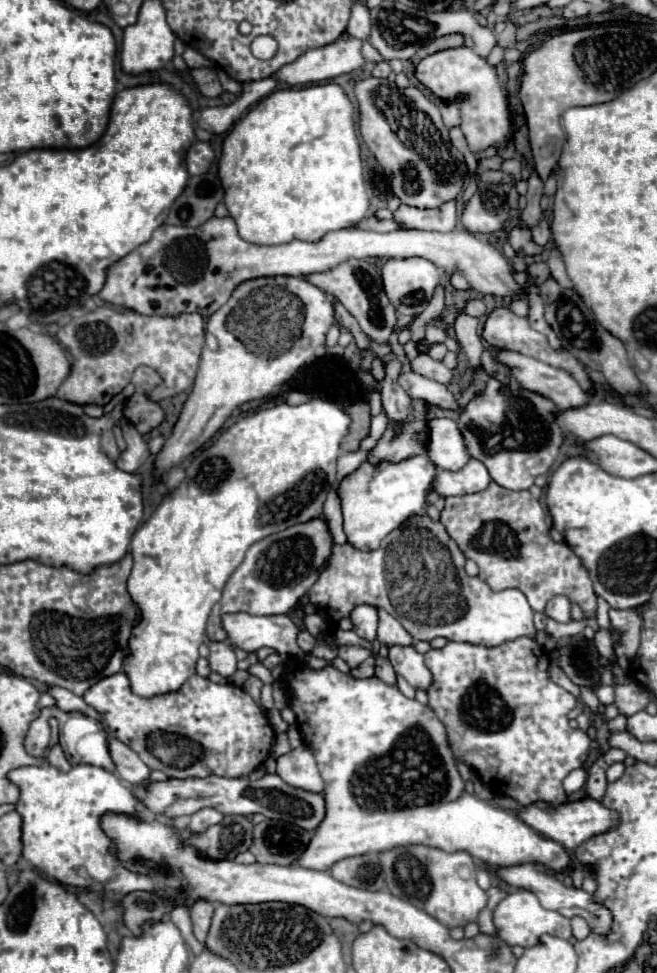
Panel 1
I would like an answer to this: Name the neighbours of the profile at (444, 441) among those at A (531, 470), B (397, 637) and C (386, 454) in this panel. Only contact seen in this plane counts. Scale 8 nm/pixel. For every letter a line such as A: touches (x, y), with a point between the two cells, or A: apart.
A: touches (464, 439)
B: apart
C: touches (429, 436)

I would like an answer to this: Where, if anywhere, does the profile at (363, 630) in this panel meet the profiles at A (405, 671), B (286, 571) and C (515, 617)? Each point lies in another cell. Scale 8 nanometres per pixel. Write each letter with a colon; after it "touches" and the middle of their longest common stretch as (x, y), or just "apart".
A: apart
B: apart
C: touches (363, 604)

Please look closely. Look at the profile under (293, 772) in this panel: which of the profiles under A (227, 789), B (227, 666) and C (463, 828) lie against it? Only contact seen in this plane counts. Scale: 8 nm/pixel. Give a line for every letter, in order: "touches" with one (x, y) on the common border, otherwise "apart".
A: touches (296, 787)
B: apart
C: touches (316, 764)

